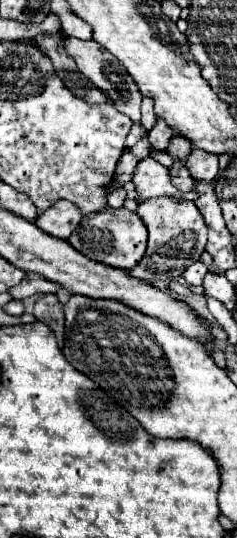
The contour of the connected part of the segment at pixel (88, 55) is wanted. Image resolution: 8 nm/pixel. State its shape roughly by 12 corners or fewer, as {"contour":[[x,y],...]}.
{"contour":[[67,38],[77,68],[119,112],[139,122],[143,96],[97,42]]}

